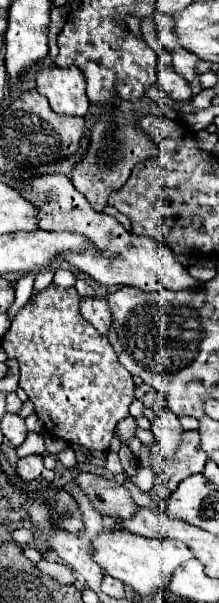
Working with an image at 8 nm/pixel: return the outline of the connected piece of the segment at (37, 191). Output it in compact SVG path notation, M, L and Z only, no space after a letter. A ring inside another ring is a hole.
M62 174L52 176L40 176L30 178L26 182L20 182L16 190L36 204L40 208L38 214L38 226L42 230L56 230L56 232L76 232L92 240L102 254L92 252L80 252L72 254L66 252L62 258L68 260L78 270L86 272L90 278L98 280L100 284L118 284L118 286L138 286L144 292L158 292L158 290L196 290L202 288L202 282L190 276L188 268L176 260L172 250L164 248L154 238L146 236L134 236L128 232L116 218L98 214L92 210L90 202L72 186L72 182ZM118 254L118 256L116 256Z

